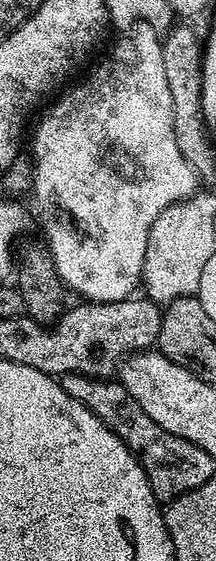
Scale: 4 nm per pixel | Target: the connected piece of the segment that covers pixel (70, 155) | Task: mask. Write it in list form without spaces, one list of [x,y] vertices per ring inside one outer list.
[[[137,23],[135,27],[127,28],[121,35],[124,36],[113,45],[112,52],[77,87],[69,86],[63,92],[65,95],[61,94],[55,100],[57,103],[41,117],[40,124],[32,135],[32,147],[30,147],[30,154],[35,159],[32,181],[34,195],[44,203],[57,203],[66,214],[72,215],[73,221],[80,226],[80,231],[84,234],[80,236],[72,227],[52,227],[48,231],[46,250],[52,256],[52,264],[56,266],[56,276],[65,288],[69,292],[77,291],[80,294],[79,298],[89,303],[122,301],[135,292],[132,290],[136,286],[136,289],[141,286],[147,239],[150,237],[150,229],[155,218],[168,206],[189,199],[198,191],[196,186],[198,173],[188,164],[186,157],[182,157],[182,149],[178,149],[178,141],[174,137],[174,101],[170,101],[170,85],[166,85],[166,68],[162,65],[161,36],[145,23]]]

